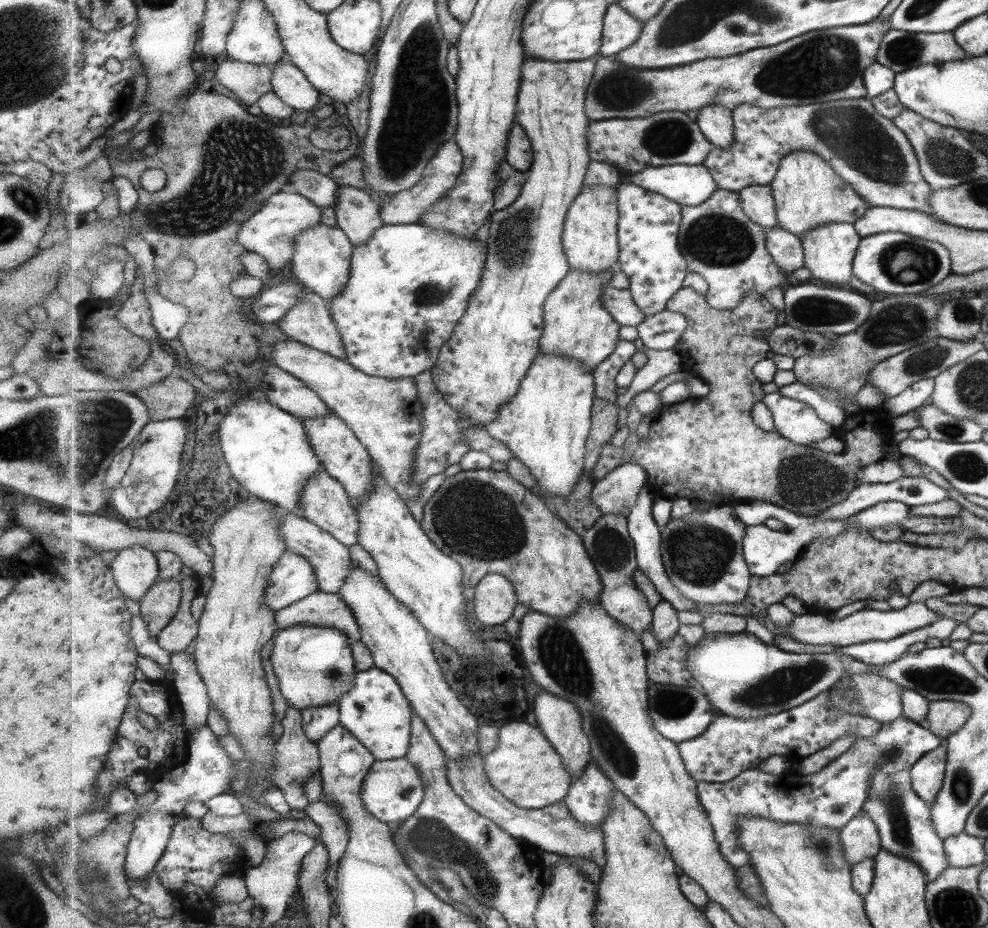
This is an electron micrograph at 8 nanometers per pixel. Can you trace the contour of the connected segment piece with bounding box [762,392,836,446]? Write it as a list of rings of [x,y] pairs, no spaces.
[[[780,392],[767,393],[762,406],[773,413],[776,430],[798,445],[811,445],[836,434],[834,426],[825,422],[819,413],[800,400],[783,396]]]

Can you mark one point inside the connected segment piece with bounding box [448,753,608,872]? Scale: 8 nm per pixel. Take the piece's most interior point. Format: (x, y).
(554, 829)

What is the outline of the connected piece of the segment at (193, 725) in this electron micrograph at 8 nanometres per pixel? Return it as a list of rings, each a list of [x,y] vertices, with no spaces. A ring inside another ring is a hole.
[[[185,651],[171,655],[170,667],[174,672],[173,686],[186,717],[188,732],[208,724],[212,701],[202,680],[194,654]]]

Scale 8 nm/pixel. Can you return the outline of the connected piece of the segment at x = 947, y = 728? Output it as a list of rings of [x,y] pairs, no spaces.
[[[933,701],[928,703],[924,725],[941,740],[957,732],[970,716],[972,710],[957,701]]]

